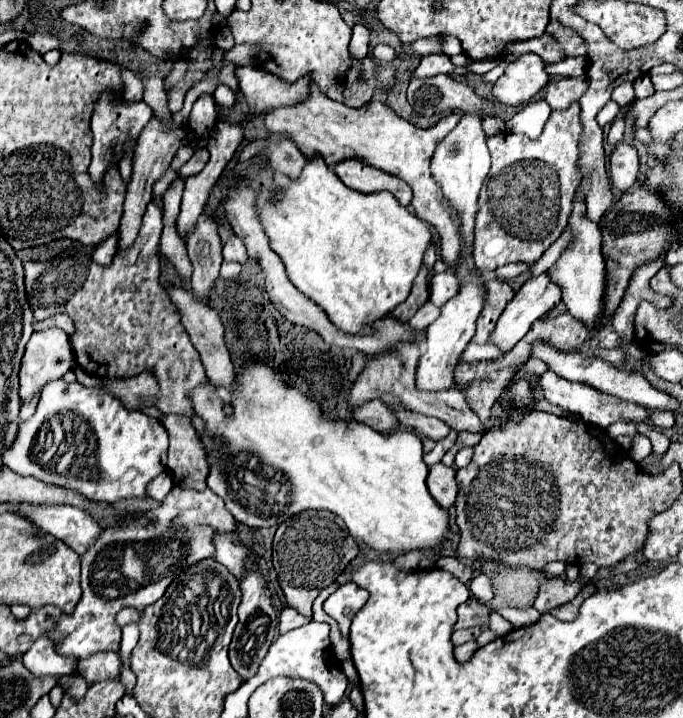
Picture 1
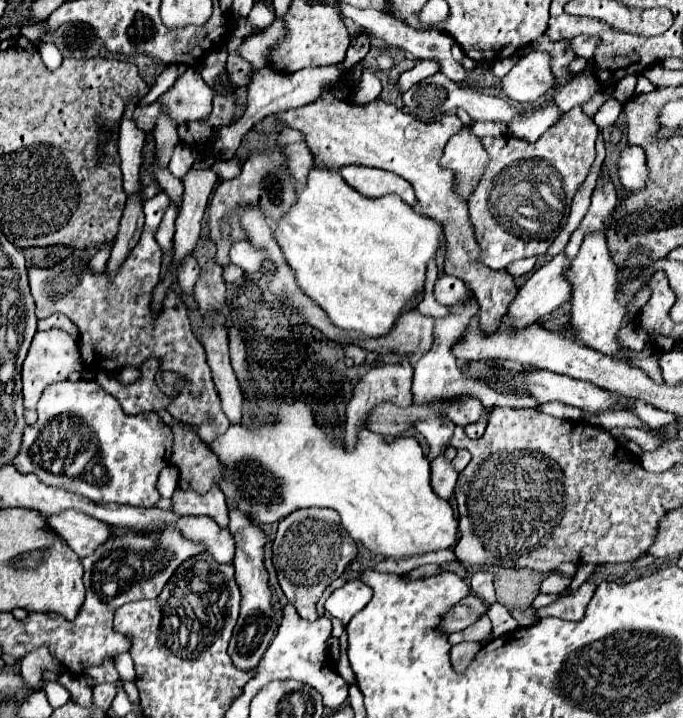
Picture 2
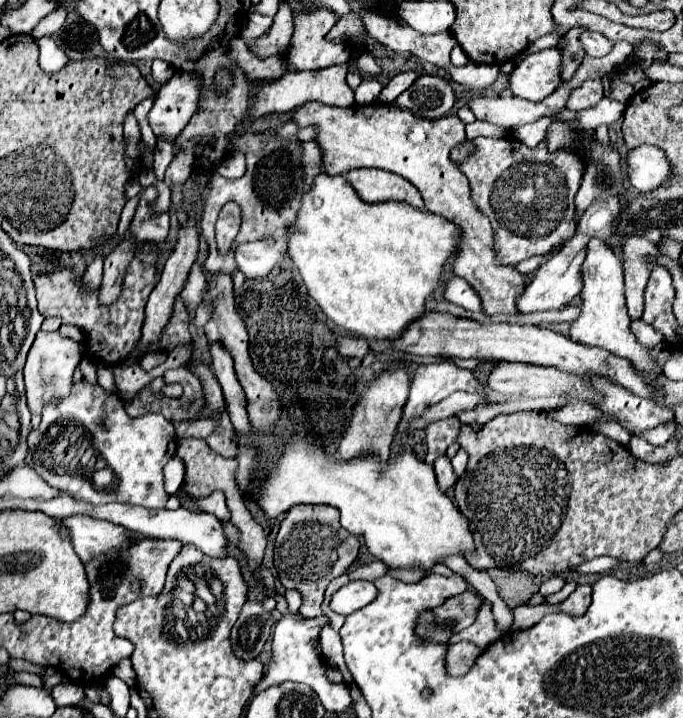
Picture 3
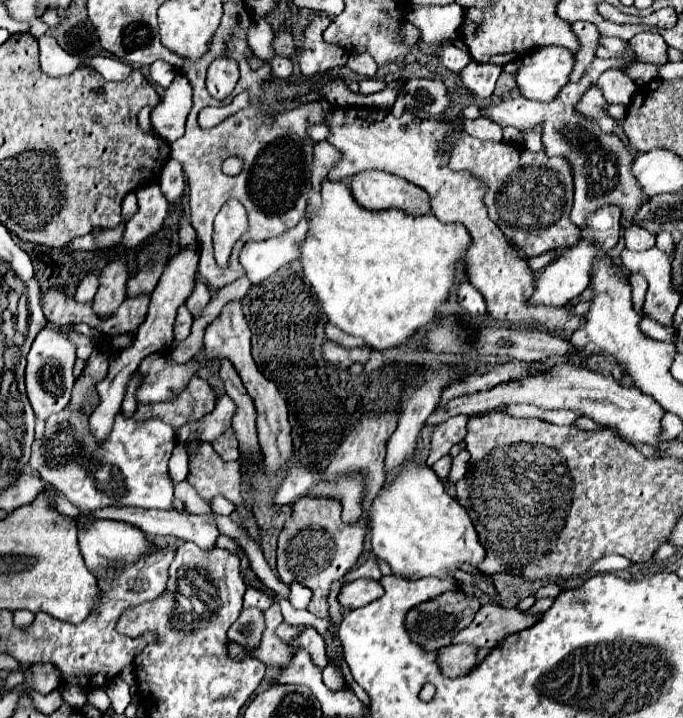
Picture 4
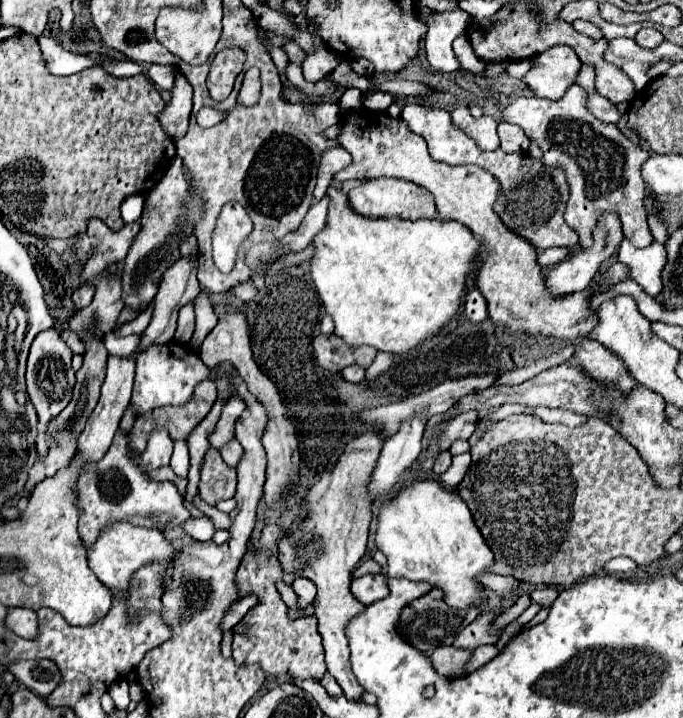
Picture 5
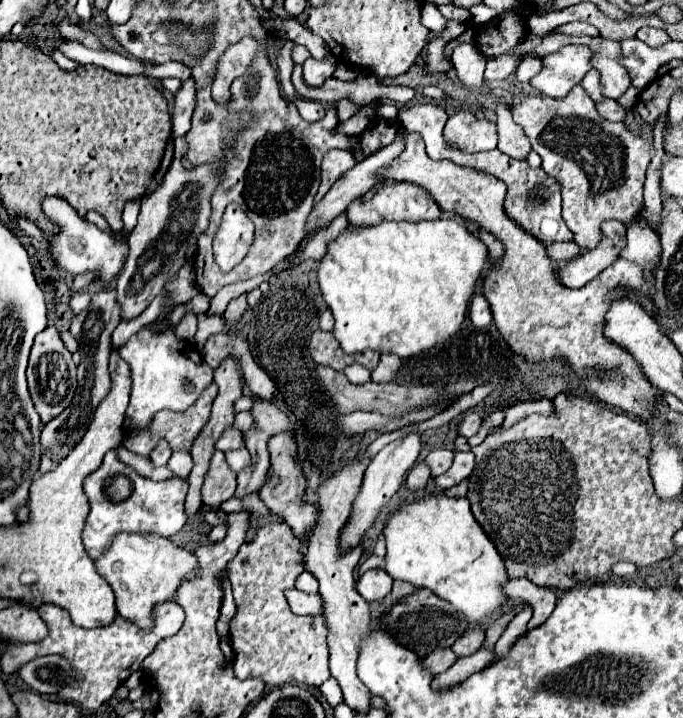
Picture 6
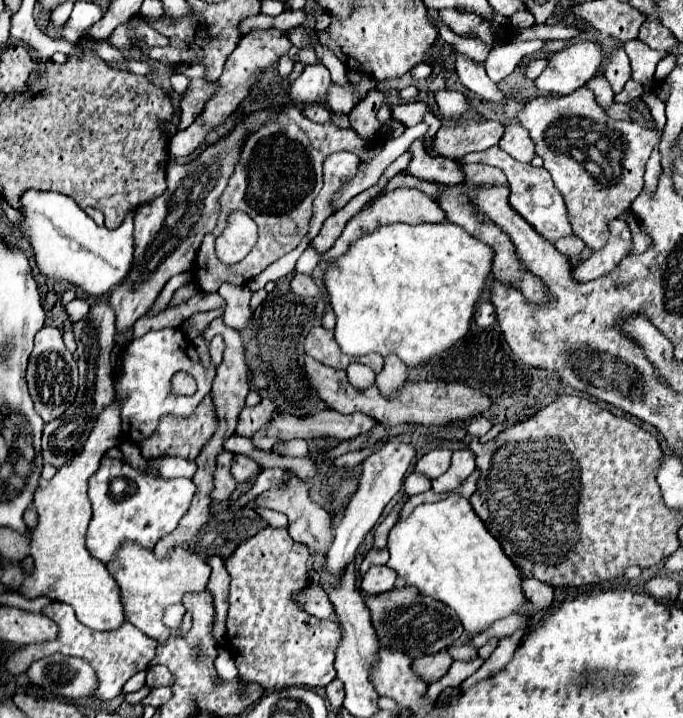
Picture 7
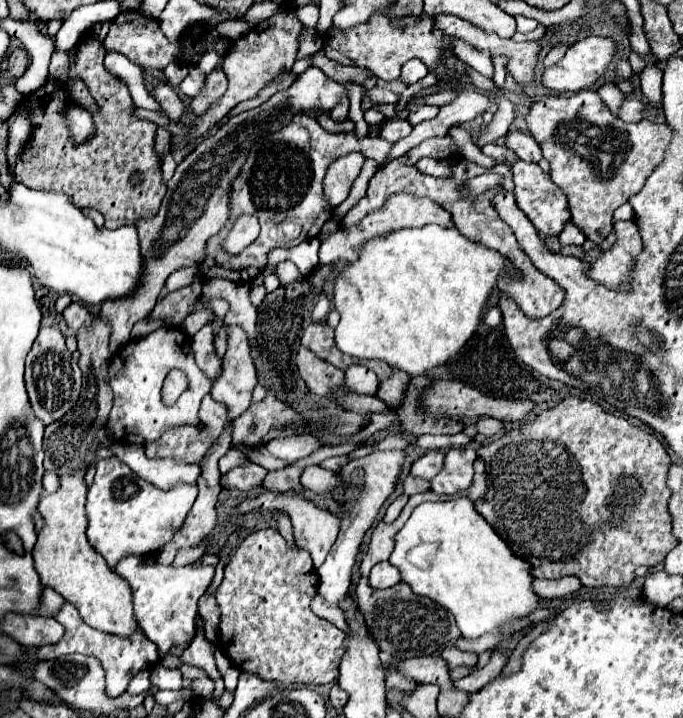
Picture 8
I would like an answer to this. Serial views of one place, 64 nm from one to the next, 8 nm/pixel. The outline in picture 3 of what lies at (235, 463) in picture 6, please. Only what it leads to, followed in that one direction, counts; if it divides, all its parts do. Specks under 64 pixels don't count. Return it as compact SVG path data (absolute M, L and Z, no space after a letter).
M226 412L222 414L220 428L216 428L216 432L206 442L208 442L208 446L212 446L214 452L218 452L224 458L236 456L236 432L234 432L234 426L230 424L230 418Z

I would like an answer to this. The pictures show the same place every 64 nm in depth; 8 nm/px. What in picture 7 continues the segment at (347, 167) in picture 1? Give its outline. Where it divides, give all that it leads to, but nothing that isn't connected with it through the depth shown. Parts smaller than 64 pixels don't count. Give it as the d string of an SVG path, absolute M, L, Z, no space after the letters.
M398 188L394 192L386 192L384 196L380 196L372 206L368 206L366 210L358 212L356 216L352 216L352 220L348 220L344 232L340 234L340 238L332 244L330 250L326 250L322 254L322 260L332 260L332 258L338 258L338 256L344 256L350 248L352 242L356 242L358 238L362 238L362 234L370 234L374 230L378 230L380 226L388 226L388 224L424 224L424 222L442 222L446 220L446 214L444 210L438 206L436 200L432 200L430 196L426 196L424 192L420 190L414 190L414 188Z

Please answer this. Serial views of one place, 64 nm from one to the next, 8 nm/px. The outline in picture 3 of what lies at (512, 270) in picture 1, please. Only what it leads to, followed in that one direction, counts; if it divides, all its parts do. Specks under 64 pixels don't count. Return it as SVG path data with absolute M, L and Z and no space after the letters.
M534 256L532 260L526 260L526 262L520 262L516 264L516 268L522 272L522 274L530 274L530 272L536 272L540 268L542 262L546 262L548 256Z

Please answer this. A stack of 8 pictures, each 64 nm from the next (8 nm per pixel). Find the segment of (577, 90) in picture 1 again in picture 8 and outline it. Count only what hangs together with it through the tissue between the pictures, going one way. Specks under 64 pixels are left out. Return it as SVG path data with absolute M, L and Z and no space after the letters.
M628 98L620 108L620 118L624 122L640 122L640 120L644 120L644 110L646 110L646 106L642 102Z

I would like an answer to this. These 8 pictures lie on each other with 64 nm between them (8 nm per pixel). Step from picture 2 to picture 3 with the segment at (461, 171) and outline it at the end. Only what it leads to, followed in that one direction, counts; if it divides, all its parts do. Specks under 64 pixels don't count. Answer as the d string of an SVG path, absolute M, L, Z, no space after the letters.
M464 140L460 146L456 146L456 148L452 150L450 158L452 158L452 162L460 162L460 160L464 160L470 152L472 152L472 144L470 144L468 140Z

